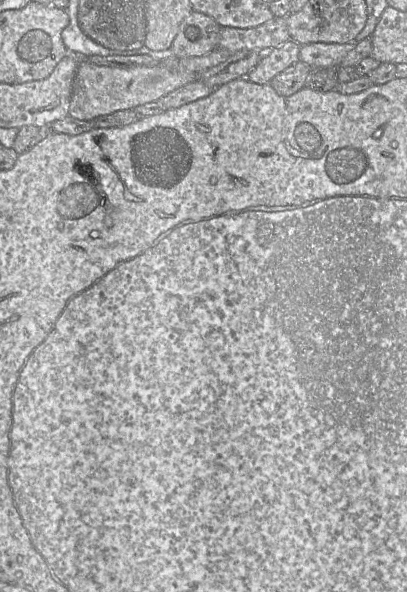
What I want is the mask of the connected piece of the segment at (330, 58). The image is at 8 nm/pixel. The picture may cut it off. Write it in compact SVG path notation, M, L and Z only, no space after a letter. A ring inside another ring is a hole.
M355 41L338 43L310 43L300 45L300 61L313 69L338 68L344 57L355 46Z

